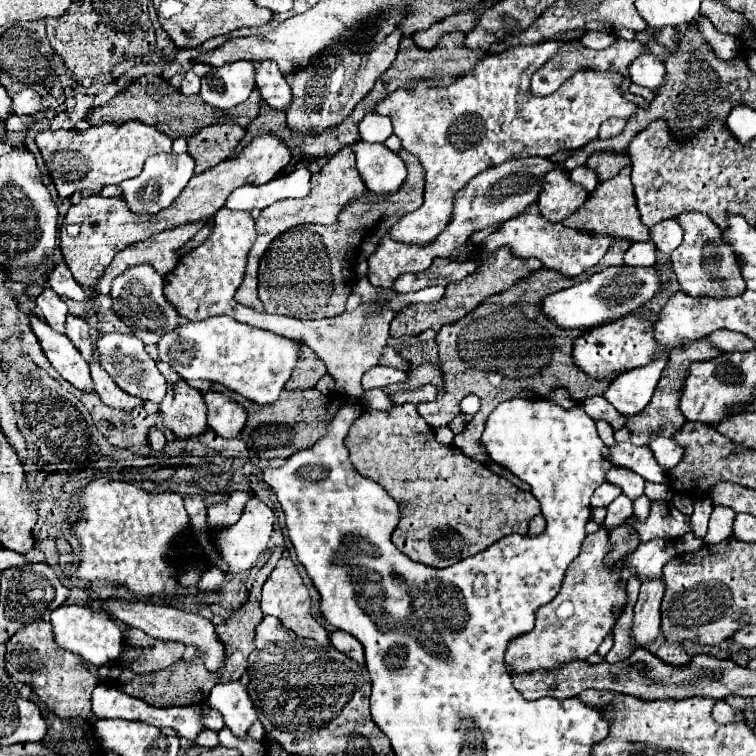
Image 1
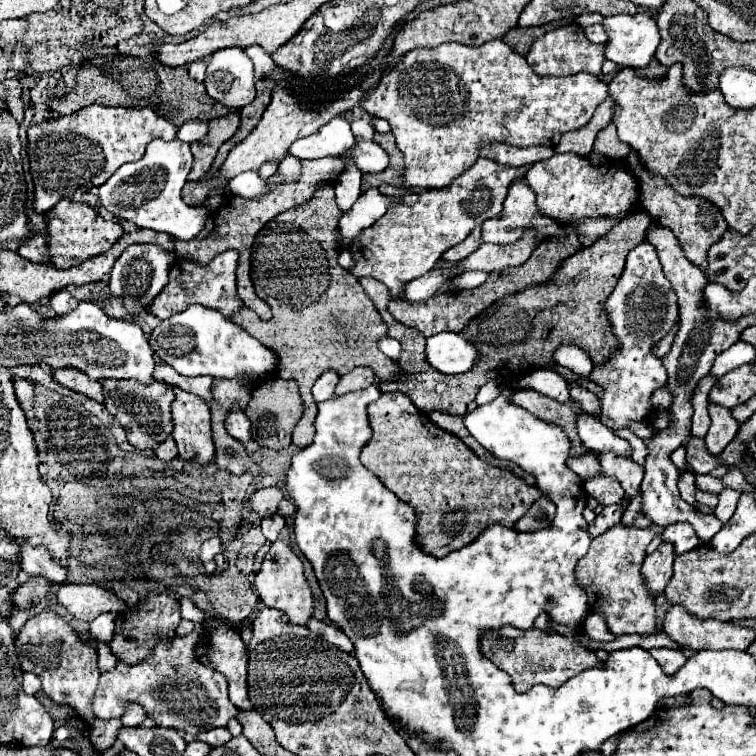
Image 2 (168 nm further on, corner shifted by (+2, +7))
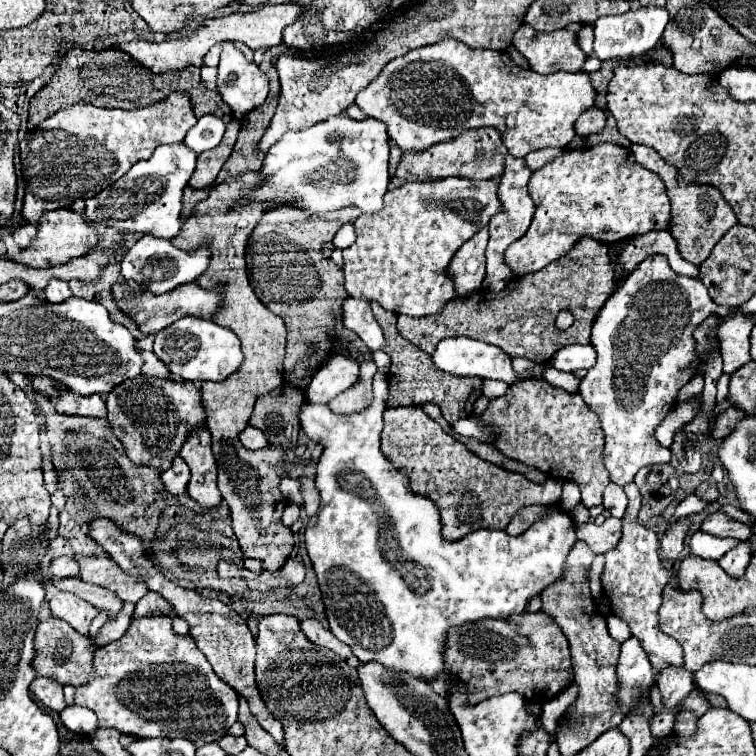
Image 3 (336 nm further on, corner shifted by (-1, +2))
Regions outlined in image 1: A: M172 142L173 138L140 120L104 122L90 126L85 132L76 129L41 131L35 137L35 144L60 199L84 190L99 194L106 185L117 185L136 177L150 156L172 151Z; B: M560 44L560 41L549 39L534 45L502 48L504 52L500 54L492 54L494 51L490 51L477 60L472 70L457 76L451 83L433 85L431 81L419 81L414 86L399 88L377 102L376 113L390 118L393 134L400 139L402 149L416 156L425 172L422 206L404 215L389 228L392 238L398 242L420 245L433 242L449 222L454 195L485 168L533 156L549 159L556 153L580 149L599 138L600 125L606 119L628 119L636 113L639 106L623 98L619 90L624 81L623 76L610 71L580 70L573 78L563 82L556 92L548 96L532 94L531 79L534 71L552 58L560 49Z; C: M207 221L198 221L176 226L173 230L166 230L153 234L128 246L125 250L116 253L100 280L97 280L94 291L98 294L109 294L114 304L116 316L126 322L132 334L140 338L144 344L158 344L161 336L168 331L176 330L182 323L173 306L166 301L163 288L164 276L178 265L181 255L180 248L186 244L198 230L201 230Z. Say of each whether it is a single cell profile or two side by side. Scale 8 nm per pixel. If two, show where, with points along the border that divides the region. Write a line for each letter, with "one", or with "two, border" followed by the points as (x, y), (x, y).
A: one
B: one
C: two, border (162, 277), (149, 262), (140, 262), (122, 270), (112, 280), (109, 293)

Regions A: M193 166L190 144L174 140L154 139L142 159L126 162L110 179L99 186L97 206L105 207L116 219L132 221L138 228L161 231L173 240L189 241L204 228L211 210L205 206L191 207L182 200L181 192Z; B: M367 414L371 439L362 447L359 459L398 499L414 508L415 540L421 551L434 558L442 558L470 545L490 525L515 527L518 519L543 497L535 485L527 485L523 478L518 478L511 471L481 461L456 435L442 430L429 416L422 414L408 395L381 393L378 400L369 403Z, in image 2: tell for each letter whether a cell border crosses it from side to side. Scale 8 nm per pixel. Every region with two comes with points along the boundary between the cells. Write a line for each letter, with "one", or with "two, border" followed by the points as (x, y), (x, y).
A: one
B: one

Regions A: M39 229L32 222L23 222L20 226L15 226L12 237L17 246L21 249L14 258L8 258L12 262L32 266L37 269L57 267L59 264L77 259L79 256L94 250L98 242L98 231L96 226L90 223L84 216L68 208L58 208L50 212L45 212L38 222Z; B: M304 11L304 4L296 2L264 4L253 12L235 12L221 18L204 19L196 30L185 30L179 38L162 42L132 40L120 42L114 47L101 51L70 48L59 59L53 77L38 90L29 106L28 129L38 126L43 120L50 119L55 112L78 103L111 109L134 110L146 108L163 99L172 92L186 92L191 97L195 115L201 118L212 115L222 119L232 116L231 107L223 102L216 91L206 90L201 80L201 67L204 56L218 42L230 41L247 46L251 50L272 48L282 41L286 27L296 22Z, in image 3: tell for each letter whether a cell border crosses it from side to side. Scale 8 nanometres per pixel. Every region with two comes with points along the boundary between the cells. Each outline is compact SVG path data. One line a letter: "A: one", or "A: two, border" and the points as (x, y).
A: two, border (38, 229), (28, 246), (21, 249)
B: two, border (113, 47), (126, 51), (155, 73), (182, 69), (189, 65), (198, 65), (200, 67)

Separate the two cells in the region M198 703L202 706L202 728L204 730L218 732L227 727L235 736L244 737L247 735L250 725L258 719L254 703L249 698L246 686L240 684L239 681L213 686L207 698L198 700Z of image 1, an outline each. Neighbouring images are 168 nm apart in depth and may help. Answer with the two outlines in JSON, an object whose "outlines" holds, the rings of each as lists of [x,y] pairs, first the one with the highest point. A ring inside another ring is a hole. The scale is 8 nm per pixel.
{"outlines":[[[[239,681],[213,686],[204,704],[219,710],[225,727],[238,737],[246,736],[250,725],[258,719],[246,686]]],[[[198,700],[198,703],[202,706],[202,728],[204,730],[218,732],[225,728],[224,717],[220,715],[219,710],[207,707],[204,700]]]]}

